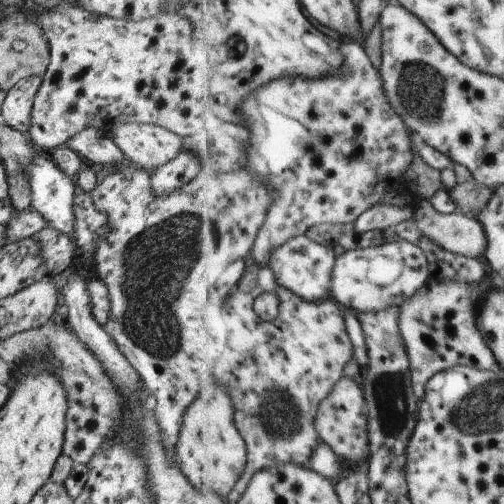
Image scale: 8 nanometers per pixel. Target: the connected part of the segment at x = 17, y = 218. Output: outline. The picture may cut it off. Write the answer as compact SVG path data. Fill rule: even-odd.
M28 206L22 212L13 210L4 236L6 236L7 243L20 242L20 240L34 236L36 232L40 232L46 227L48 227L48 222L42 218L42 214L32 210L32 206Z

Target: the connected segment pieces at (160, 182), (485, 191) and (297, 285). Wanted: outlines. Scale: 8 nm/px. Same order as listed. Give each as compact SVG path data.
M182 149L181 153L159 166L152 173L152 190L150 196L168 196L180 186L190 182L200 171L204 170L204 162L196 150Z
M472 176L470 180L460 183L451 193L458 204L459 212L473 216L488 206L495 191Z
M308 235L292 238L288 244L274 250L270 267L278 274L278 282L287 289L294 290L310 302L326 302L334 298L334 268L338 264L338 256L334 252L334 246L329 247L316 242Z

